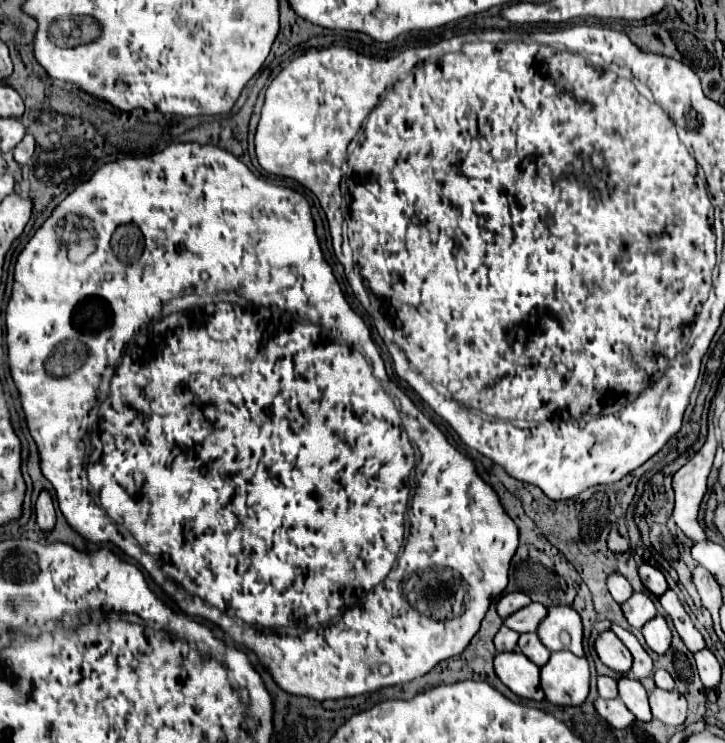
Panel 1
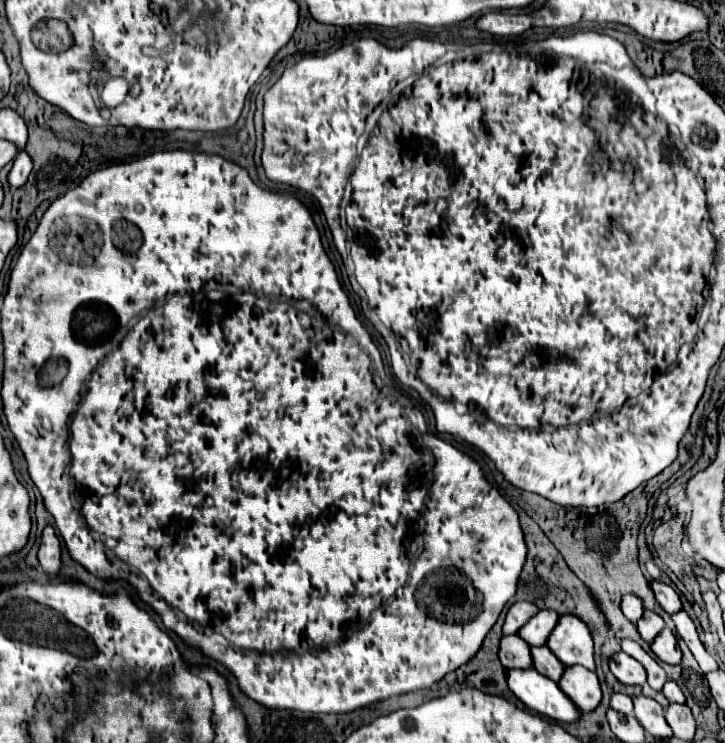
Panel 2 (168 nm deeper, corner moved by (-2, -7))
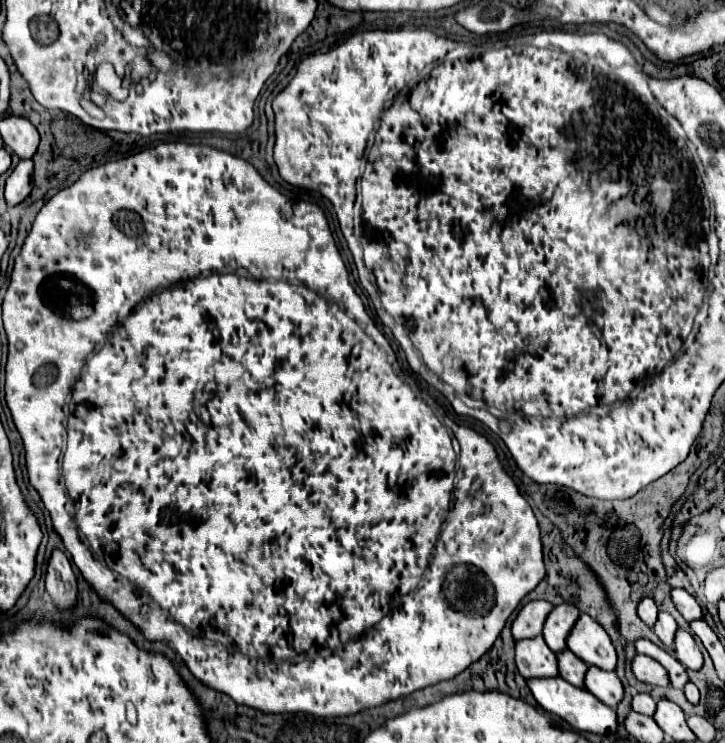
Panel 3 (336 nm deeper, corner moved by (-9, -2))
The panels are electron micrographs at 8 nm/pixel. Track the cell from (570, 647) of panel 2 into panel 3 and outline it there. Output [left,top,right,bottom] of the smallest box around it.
[568,612,616,670]

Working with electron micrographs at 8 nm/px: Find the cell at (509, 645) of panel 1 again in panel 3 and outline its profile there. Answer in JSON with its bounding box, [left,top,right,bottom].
[516,636,558,678]

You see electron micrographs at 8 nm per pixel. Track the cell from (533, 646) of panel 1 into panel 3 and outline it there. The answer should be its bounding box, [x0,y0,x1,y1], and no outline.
[556,650,588,686]

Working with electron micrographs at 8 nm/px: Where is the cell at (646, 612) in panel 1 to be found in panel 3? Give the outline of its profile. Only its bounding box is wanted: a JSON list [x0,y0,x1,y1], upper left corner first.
[654,612,678,648]

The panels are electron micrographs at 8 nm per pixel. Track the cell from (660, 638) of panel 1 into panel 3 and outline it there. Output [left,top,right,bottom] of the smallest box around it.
[674,628,702,670]

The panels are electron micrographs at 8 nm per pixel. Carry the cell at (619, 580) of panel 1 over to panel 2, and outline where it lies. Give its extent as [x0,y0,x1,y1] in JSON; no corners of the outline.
[621,595,643,623]

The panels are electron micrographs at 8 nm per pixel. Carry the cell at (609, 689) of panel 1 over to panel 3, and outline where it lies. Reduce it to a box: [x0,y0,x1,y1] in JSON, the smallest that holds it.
[632,694,656,716]

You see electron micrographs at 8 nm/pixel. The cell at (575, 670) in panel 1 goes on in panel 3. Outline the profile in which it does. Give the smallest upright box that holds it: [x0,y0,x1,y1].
[584,666,624,708]

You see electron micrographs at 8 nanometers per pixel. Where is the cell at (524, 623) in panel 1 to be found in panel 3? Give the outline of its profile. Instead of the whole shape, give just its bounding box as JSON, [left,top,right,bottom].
[542,604,580,652]

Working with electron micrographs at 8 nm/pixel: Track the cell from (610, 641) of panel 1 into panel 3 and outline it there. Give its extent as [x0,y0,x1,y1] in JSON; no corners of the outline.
[632,654,668,686]

